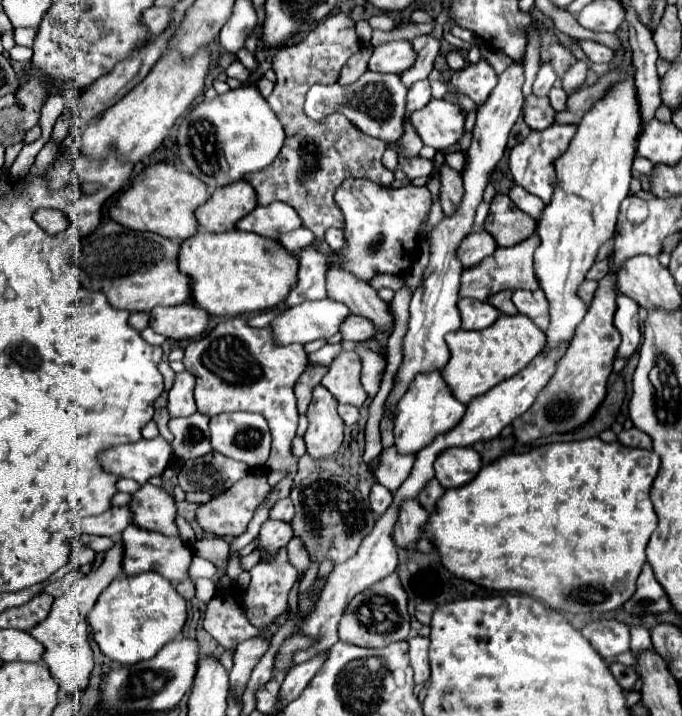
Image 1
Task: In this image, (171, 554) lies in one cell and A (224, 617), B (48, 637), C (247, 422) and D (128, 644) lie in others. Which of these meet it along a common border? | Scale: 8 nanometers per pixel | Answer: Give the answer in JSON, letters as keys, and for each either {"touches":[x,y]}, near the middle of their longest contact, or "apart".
{"A":"apart","B":{"touches":[122,556]},"C":"apart","D":{"touches":[151,572]}}

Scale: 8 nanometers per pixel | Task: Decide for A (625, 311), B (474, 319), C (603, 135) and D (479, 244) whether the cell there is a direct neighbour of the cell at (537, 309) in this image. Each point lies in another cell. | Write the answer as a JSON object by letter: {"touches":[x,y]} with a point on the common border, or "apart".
{"A":"apart","B":"apart","C":{"touches":[548,306]},"D":"apart"}

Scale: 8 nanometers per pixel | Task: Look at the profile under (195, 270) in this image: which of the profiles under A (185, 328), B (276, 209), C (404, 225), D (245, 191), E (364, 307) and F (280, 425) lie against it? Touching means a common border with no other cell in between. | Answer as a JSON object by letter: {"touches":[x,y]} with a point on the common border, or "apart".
{"A":{"touches":[200,307]},"B":{"touches":[256,233]},"C":{"touches":[295,282]},"D":{"touches":[217,232]},"E":"apart","F":{"touches":[233,316]}}

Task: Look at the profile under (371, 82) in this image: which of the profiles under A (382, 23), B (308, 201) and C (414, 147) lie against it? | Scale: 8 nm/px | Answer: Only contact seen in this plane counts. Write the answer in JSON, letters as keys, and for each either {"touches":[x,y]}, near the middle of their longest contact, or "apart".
{"A":"apart","B":{"touches":[337,113]},"C":{"touches":[403,126]}}

